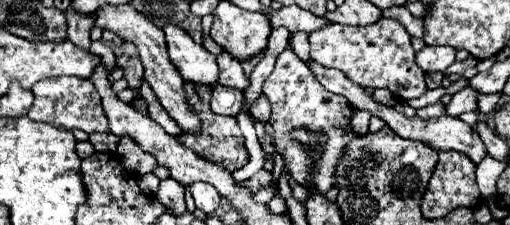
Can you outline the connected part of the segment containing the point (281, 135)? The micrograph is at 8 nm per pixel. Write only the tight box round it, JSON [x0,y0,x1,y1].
[263,48,355,194]

